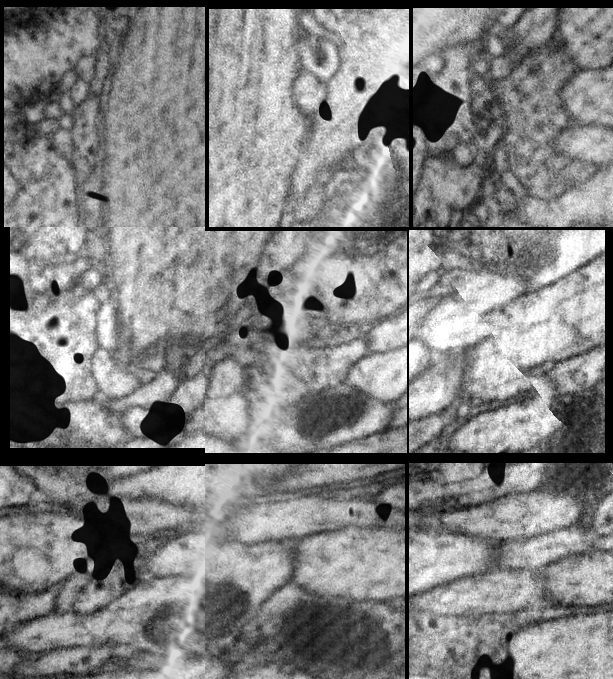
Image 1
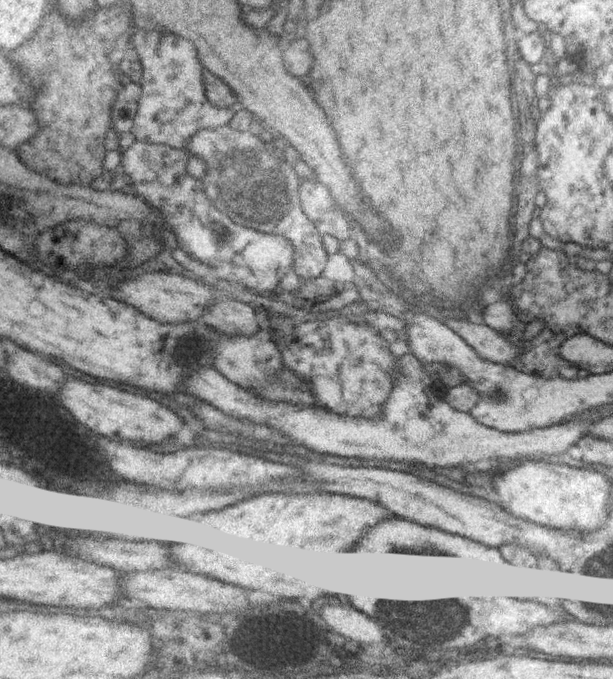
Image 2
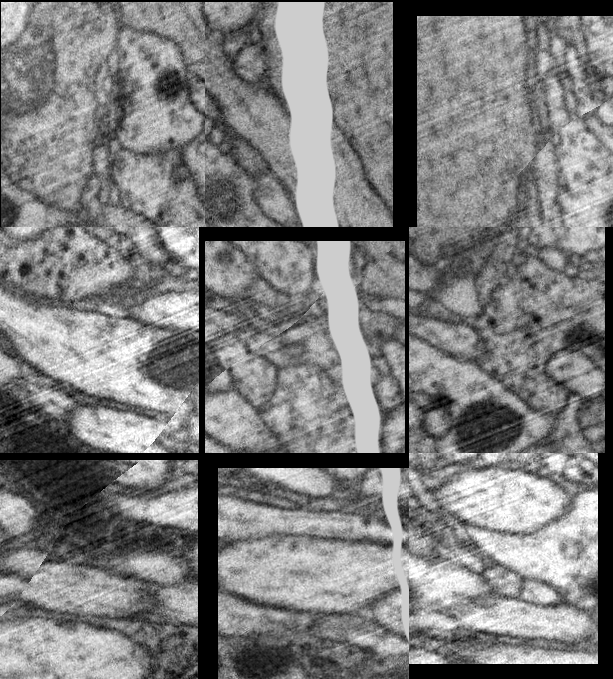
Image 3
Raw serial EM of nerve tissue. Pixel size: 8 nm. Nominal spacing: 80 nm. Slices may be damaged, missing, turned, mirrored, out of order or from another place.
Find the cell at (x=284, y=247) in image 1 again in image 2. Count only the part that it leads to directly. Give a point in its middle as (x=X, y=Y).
(x=317, y=204)

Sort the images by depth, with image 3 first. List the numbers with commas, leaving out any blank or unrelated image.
3, 2, 1

